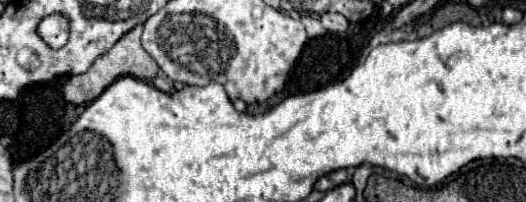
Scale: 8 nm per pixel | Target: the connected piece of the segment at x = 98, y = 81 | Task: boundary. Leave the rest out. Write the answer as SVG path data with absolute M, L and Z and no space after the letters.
M134 27L132 31L128 31L108 53L104 53L92 67L90 71L86 71L84 75L76 75L76 77L70 77L64 85L64 97L66 101L74 103L74 105L82 105L82 103L90 103L94 101L108 85L112 85L118 77L124 77L124 75L132 75L136 79L142 79L142 81L150 81L152 77L158 75L158 65L156 61L142 49L142 43L140 43L140 35L142 35L142 27Z

